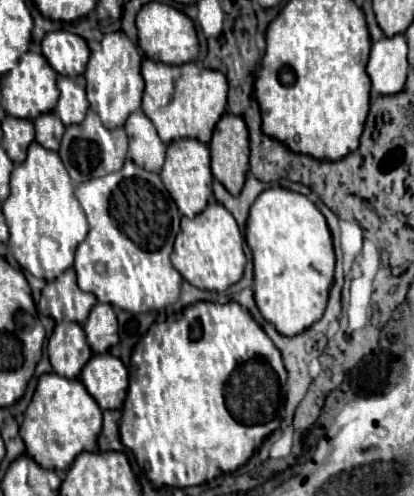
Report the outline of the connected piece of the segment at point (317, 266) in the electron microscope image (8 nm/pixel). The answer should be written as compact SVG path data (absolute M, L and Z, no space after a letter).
M271 187L251 205L244 238L253 253L254 300L261 315L287 337L311 327L325 311L336 256L323 213L305 195Z

